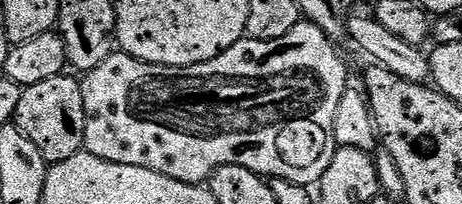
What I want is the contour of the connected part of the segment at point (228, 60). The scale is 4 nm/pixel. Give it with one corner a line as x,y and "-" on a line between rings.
300,23
296,27
292,27
292,31
288,31
288,35
275,41
243,40
235,45
229,53
224,53
213,63
207,64
204,71
195,72
193,75
167,75
165,72
147,65
145,61
138,61
135,57
129,57
127,53
116,51
100,67
85,74
80,81
84,95
84,115
86,116
85,152
96,155
96,159
104,159
108,163
120,163
128,167
144,167
148,171
168,175
168,179
176,179
180,183
189,185
202,185
209,182
211,176
220,167
239,165
248,167
248,171
258,174
263,179
279,177
307,187
313,186
320,181
328,170
329,164
332,163
336,150
332,122
336,119
336,107
340,107
340,99
348,87
346,65
342,62
341,55
334,49
337,49
335,42
326,37
318,27
309,23

